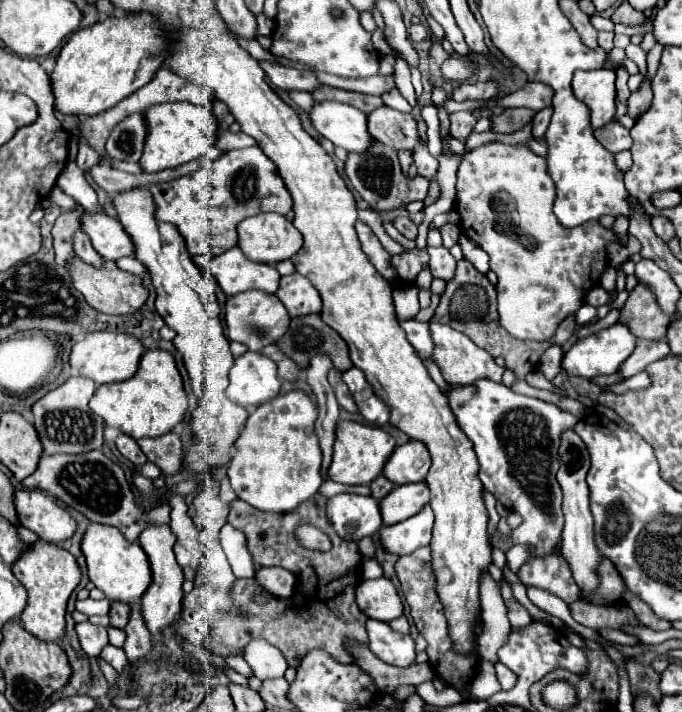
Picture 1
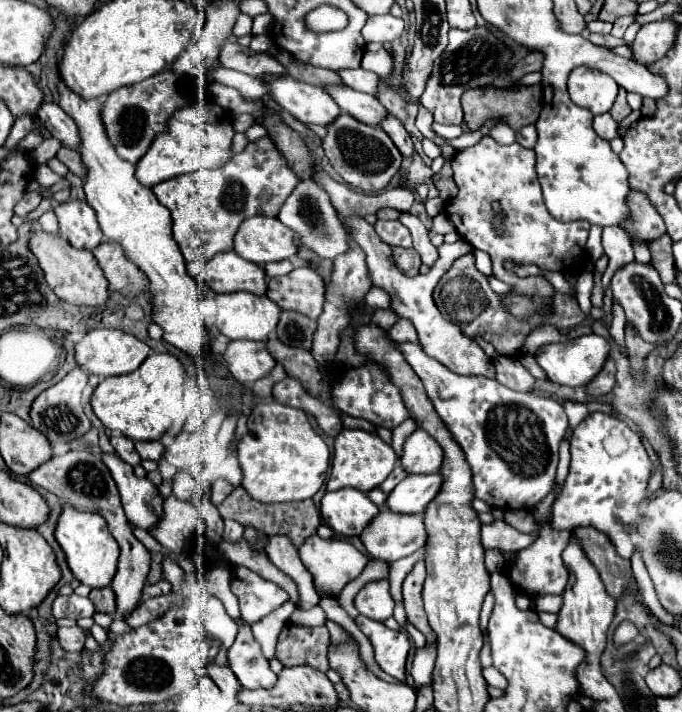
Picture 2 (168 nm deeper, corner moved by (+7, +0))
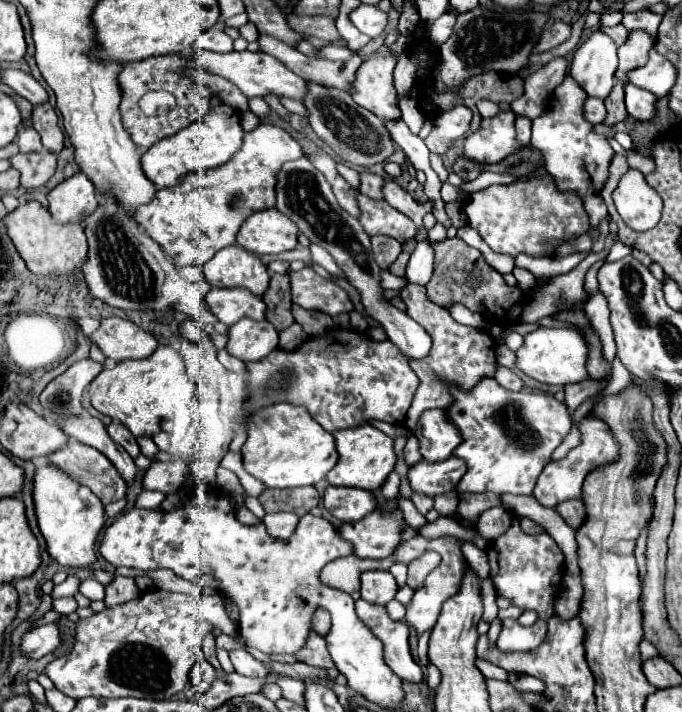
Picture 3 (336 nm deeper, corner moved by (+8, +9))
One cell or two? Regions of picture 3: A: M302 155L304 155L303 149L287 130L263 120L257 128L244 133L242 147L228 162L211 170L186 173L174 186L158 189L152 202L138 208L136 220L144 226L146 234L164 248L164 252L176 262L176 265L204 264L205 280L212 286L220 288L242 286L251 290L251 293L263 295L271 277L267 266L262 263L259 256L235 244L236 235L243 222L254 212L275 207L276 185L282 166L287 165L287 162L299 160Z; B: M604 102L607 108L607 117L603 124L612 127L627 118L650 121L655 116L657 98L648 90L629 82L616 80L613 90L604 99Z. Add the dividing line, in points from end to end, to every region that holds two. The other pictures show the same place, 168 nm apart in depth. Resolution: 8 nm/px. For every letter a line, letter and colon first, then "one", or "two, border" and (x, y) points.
A: two, border (234, 243), (219, 249), (204, 264)
B: two, border (625, 83), (624, 104), (629, 117)

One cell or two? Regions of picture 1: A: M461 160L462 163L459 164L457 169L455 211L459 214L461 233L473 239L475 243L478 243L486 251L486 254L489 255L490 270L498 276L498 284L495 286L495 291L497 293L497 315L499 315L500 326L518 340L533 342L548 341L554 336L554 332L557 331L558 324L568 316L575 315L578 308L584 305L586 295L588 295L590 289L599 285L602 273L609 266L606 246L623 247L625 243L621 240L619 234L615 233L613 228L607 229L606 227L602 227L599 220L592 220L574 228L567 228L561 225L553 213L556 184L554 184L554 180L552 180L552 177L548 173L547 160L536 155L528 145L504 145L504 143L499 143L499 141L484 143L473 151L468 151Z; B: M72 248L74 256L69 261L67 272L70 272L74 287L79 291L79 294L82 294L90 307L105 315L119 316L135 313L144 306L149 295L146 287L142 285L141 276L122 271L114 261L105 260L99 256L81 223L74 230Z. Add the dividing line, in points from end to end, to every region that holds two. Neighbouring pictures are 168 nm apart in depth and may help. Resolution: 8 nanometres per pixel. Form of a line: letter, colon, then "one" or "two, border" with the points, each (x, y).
A: one
B: two, border (74, 256), (97, 267), (100, 267), (105, 260)

